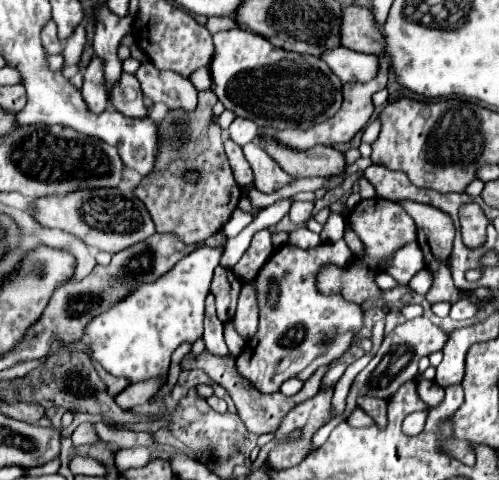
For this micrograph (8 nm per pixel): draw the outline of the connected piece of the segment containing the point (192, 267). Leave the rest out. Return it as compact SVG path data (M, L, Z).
M224 246L198 248L184 256L174 268L152 284L142 284L108 312L96 316L86 330L86 344L110 374L126 376L130 382L148 380L166 374L170 356L182 342L196 342L202 336L204 300L210 290L212 272L220 264Z

